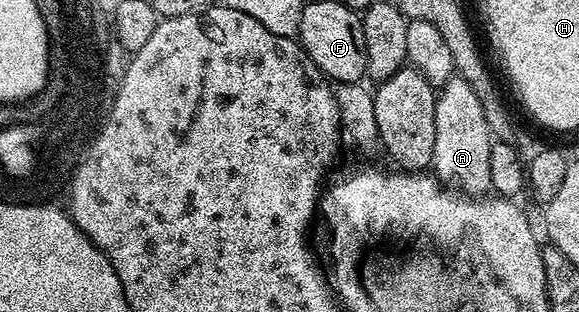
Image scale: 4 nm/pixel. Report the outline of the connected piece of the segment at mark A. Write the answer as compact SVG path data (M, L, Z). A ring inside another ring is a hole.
M449 80L440 89L435 106L435 154L431 172L442 185L454 184L469 194L485 194L491 189L491 135L483 106L467 81Z

